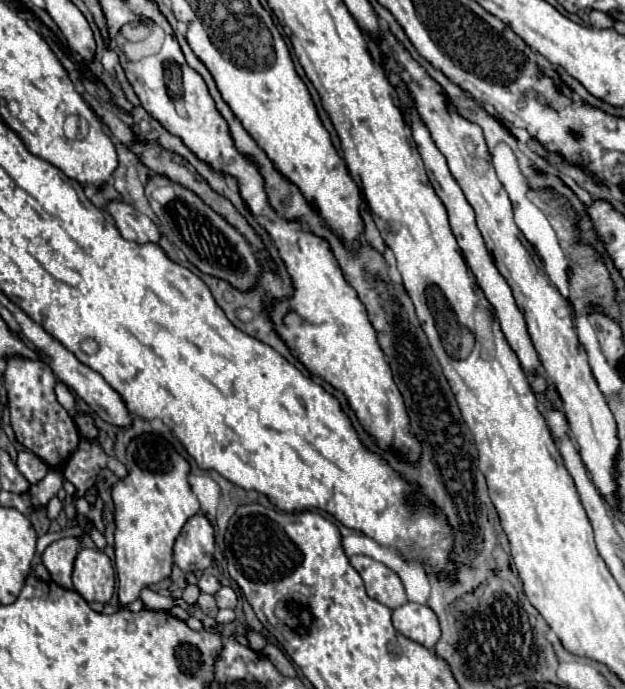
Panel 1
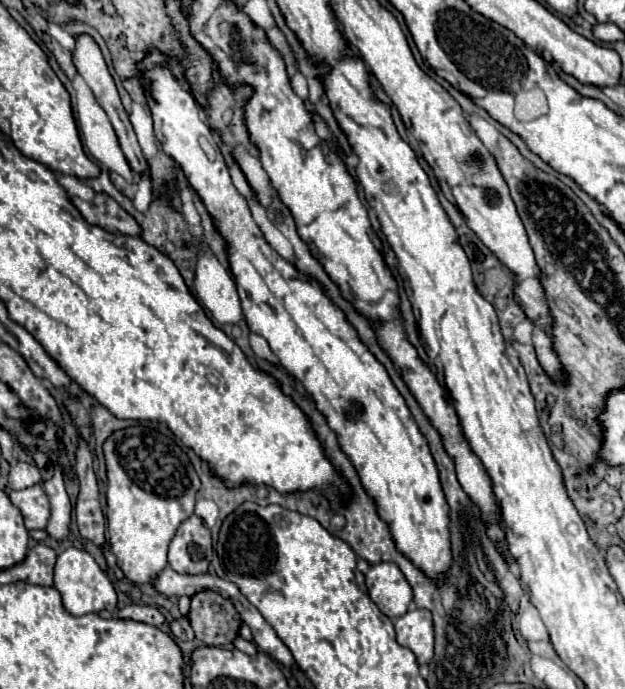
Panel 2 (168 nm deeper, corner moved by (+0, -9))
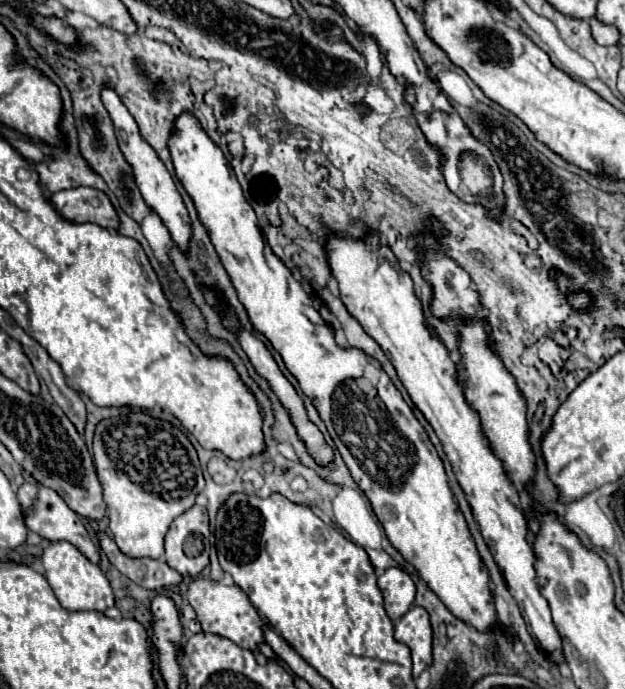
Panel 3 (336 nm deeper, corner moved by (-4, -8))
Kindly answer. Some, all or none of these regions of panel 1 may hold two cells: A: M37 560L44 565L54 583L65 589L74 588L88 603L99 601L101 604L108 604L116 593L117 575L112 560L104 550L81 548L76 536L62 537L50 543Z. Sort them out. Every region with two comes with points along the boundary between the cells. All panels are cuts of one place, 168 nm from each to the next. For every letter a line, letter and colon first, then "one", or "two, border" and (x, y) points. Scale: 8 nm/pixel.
A: two, border (81, 548), (72, 561), (70, 578), (73, 587)

